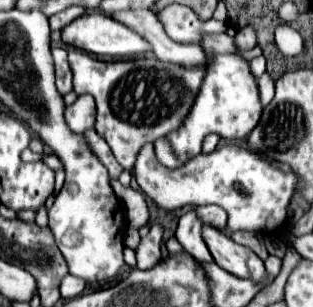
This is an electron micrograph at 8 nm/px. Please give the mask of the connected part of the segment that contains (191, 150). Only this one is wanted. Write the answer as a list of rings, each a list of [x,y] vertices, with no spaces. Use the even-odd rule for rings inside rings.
[[[219,54],[209,58],[207,76],[203,80],[203,90],[199,92],[195,106],[191,108],[189,116],[185,118],[181,130],[171,132],[167,138],[173,144],[173,150],[179,160],[187,162],[201,152],[201,142],[205,134],[217,132],[227,140],[233,138],[247,138],[249,132],[257,126],[261,118],[261,98],[257,80],[249,68],[249,62],[237,54]]]

